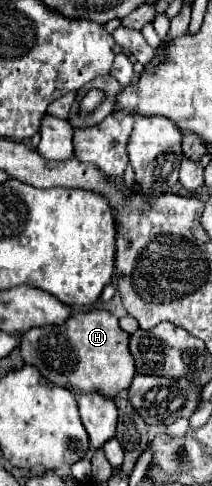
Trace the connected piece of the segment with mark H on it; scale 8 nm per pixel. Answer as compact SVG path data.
M92 310L86 314L72 314L62 326L32 328L20 338L20 354L26 364L36 366L44 378L68 388L74 394L100 390L114 398L120 390L130 386L136 368L128 352L128 332L118 326L118 318L106 310Z

